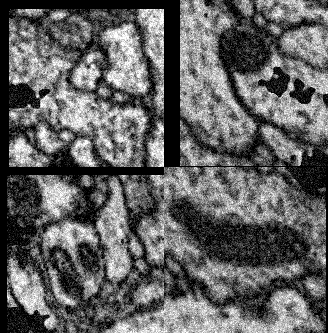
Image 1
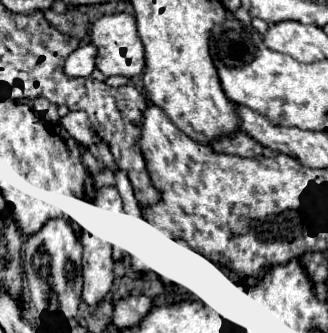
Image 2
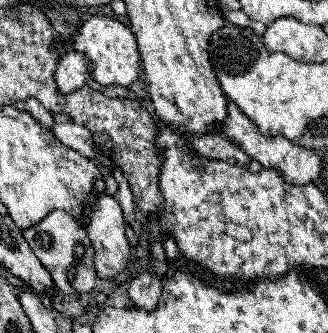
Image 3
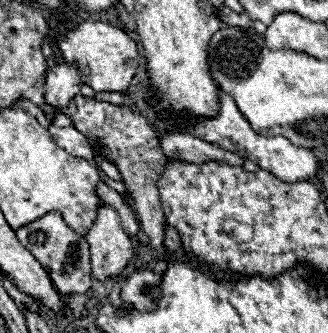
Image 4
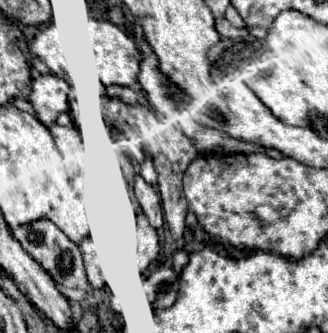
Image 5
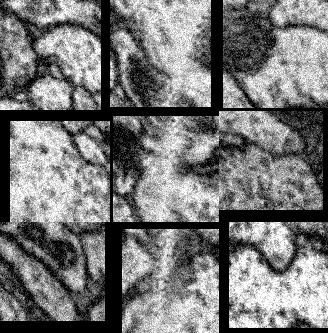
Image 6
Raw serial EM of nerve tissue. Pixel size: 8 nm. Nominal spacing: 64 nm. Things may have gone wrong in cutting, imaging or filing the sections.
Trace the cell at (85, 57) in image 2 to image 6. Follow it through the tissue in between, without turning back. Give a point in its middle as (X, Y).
(52, 94)

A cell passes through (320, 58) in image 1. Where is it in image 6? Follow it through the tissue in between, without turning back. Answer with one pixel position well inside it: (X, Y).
(298, 6)

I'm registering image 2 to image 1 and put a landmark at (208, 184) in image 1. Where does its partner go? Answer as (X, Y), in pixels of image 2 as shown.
(216, 181)

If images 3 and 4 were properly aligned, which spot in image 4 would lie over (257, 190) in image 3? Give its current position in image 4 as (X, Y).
(254, 190)

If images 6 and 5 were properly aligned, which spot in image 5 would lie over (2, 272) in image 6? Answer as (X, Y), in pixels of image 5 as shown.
(2, 278)

